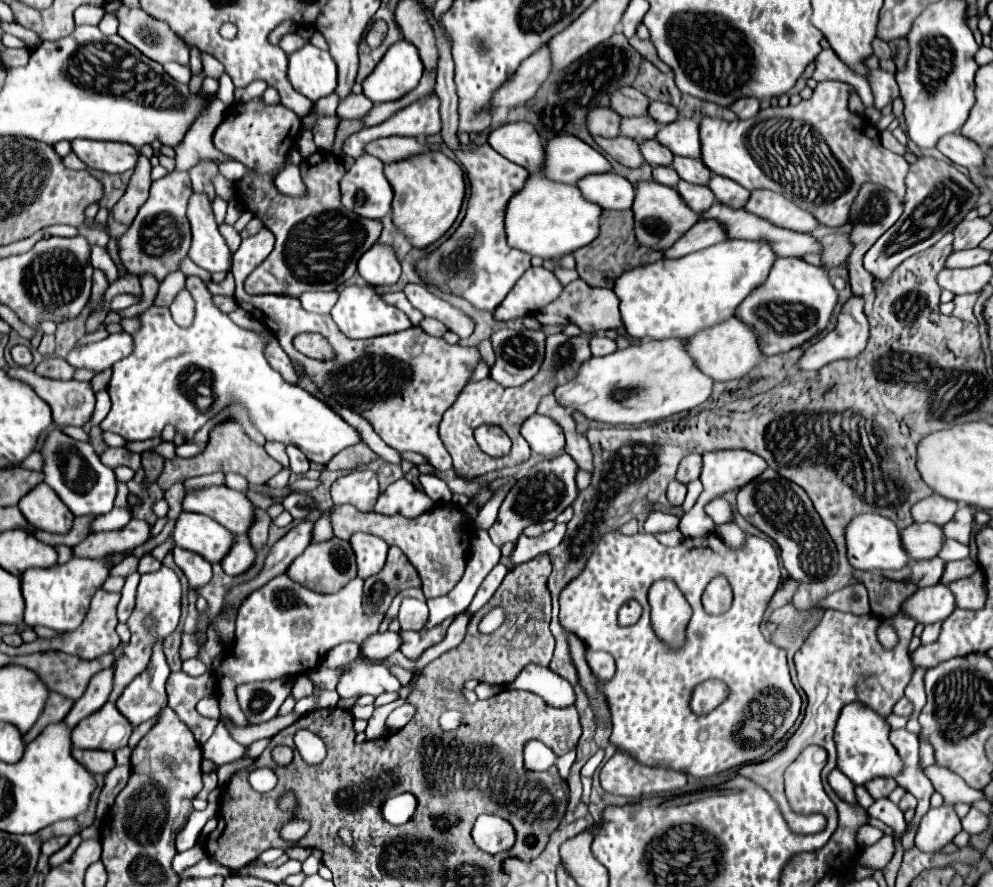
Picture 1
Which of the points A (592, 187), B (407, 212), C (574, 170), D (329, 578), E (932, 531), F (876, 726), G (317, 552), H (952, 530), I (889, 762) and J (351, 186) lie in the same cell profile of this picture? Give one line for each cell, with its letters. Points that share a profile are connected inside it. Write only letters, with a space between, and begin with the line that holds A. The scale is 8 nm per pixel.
A
B
C
D G
E
F I
H
J

